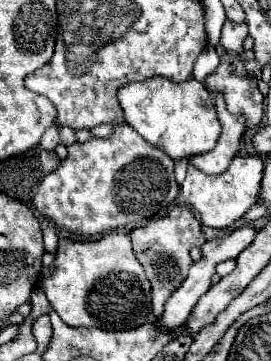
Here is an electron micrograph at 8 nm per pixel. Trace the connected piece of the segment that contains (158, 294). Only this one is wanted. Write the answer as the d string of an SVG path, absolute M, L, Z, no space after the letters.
M179 204L165 218L153 220L147 226L131 230L129 238L133 244L135 256L141 262L141 266L147 274L147 280L151 282L153 314L161 316L167 298L171 296L171 292L175 292L175 288L179 288L179 284L183 284L183 280L187 278L187 270L193 264L193 260L189 258L189 248L201 246L205 242L201 222L195 218L195 214L193 214L193 210L189 210L189 206Z

